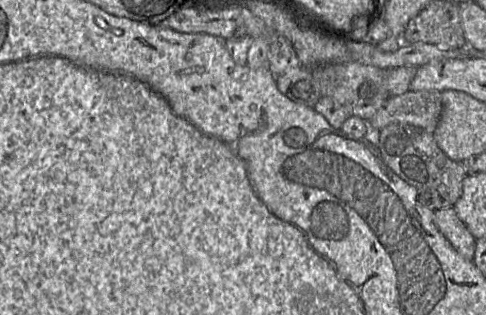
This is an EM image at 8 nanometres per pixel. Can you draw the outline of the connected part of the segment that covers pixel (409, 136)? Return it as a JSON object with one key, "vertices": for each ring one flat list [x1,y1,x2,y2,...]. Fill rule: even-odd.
{"vertices":[[391,123,379,129,377,147,386,166,413,186,433,211,453,207,462,194,467,164,450,159,437,145,434,134,423,128]]}

